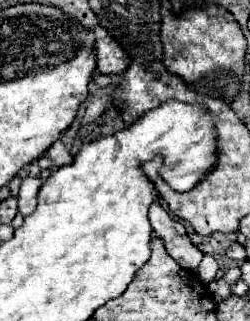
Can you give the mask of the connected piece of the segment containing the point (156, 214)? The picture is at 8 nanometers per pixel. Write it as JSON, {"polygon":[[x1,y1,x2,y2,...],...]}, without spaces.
{"polygon":[[159,202,151,204,149,220,151,220,153,232,165,242,165,248,171,254,171,258,175,258,189,272,193,272,199,266,203,252,189,240,185,226,177,222]]}

